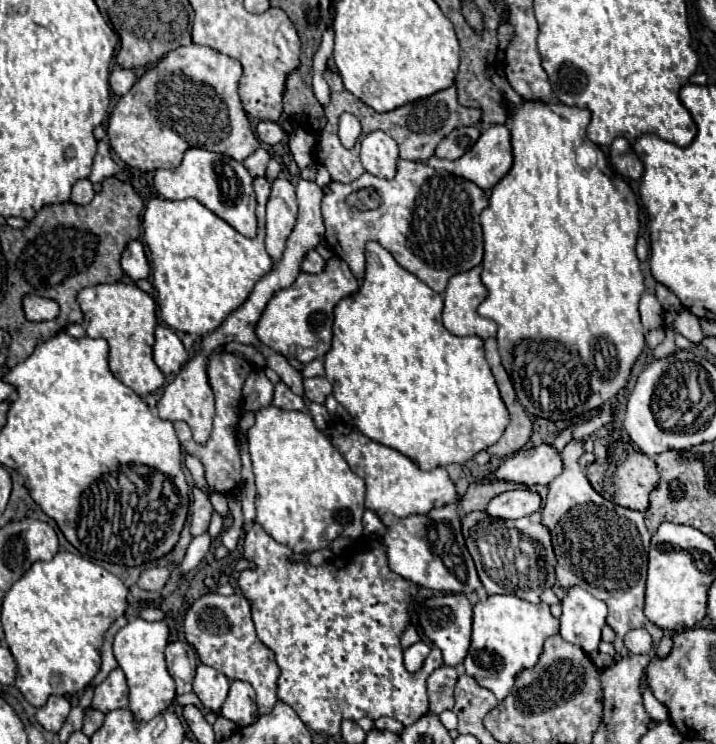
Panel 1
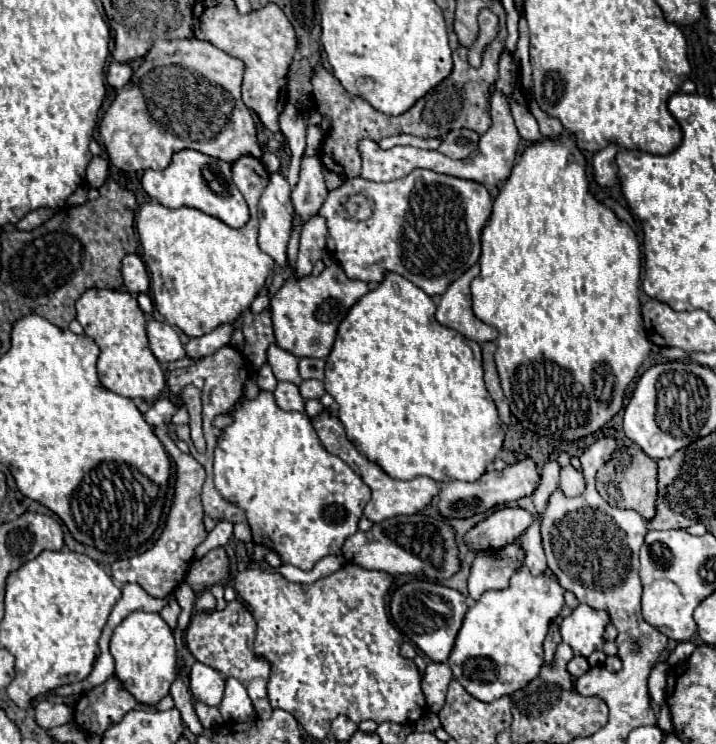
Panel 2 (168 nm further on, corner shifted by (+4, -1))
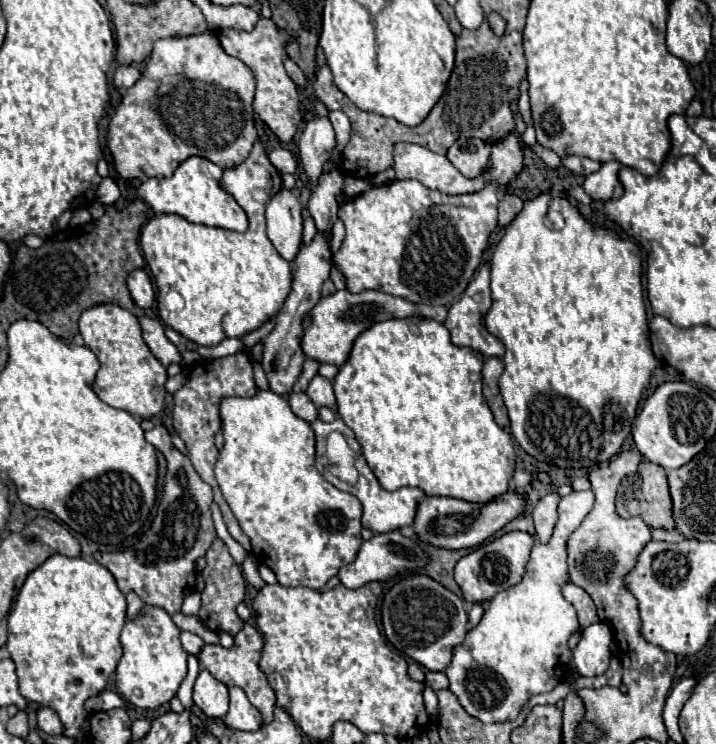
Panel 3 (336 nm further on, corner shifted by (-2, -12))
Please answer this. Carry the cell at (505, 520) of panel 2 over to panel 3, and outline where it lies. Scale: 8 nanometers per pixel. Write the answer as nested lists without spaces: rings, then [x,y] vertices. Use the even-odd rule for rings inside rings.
[[[508,532],[508,534],[492,540],[490,544],[476,548],[468,556],[460,558],[456,568],[454,568],[454,578],[462,590],[462,598],[466,602],[484,604],[484,602],[490,602],[490,598],[494,598],[500,590],[516,586],[526,572],[526,564],[530,560],[532,544],[534,544],[534,538],[530,534]]]

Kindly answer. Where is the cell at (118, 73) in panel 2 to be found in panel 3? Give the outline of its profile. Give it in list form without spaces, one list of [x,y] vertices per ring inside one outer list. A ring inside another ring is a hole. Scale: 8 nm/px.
[[[118,66],[114,74],[114,84],[118,88],[130,88],[140,78],[140,72],[136,66]]]

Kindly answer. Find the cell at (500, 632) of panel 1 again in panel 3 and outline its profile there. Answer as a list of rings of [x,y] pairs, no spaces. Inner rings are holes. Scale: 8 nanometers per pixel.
[[[590,490],[586,492],[572,492],[564,498],[560,498],[558,504],[558,522],[554,526],[554,534],[548,544],[534,544],[532,556],[524,574],[524,580],[516,584],[516,588],[508,588],[504,592],[498,592],[484,610],[484,616],[476,628],[472,628],[464,642],[454,646],[452,650],[452,662],[444,670],[444,674],[450,680],[448,690],[458,698],[460,706],[474,718],[478,718],[484,724],[492,722],[506,722],[516,720],[520,710],[526,706],[530,696],[548,692],[556,684],[564,682],[564,674],[570,668],[572,652],[568,648],[570,634],[580,626],[574,606],[562,596],[562,586],[570,580],[568,578],[568,552],[566,542],[568,536],[582,524],[584,516],[592,510],[594,496]]]

